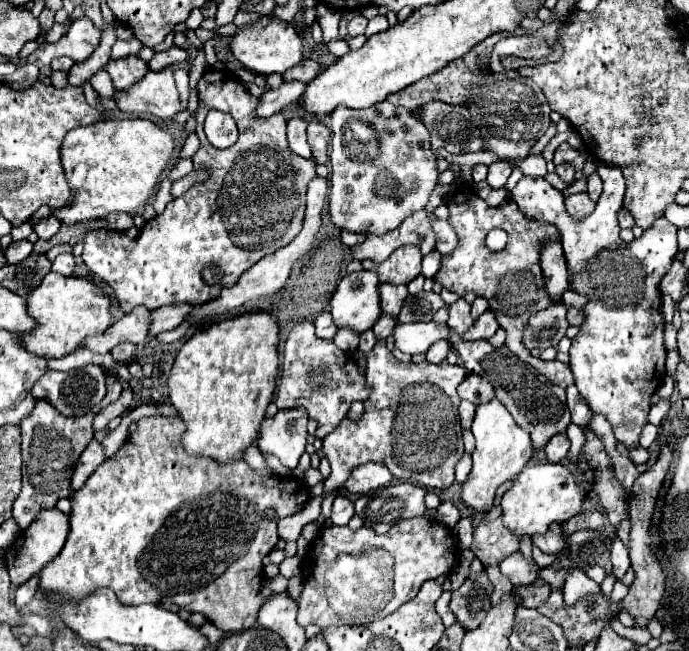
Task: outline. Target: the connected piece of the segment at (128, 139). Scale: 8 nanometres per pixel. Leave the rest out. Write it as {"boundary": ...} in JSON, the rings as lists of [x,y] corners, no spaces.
{"boundary":[[[142,118],[102,120],[92,126],[70,130],[62,142],[60,154],[74,202],[64,208],[52,208],[52,214],[64,224],[76,224],[104,218],[112,212],[136,212],[154,196],[156,184],[160,184],[162,178],[160,174],[168,168],[172,152],[172,134]]]}

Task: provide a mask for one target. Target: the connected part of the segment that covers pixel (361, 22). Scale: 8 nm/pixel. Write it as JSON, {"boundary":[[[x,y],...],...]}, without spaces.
{"boundary":[[[354,16],[354,18],[348,22],[348,36],[358,36],[358,34],[364,34],[366,24],[368,24],[368,20],[366,20],[364,16]]]}

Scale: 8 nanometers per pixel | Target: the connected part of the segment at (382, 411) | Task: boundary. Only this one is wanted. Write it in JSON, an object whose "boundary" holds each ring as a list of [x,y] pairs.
{"boundary":[[[376,340],[374,348],[368,352],[366,384],[370,388],[370,398],[364,402],[364,416],[358,422],[346,418],[324,438],[322,450],[332,466],[330,476],[324,480],[324,494],[308,500],[306,508],[298,514],[280,518],[280,538],[296,540],[304,524],[318,520],[324,496],[340,488],[346,478],[350,478],[352,470],[366,462],[382,462],[398,480],[412,480],[424,488],[448,488],[454,482],[456,462],[464,454],[458,418],[460,398],[456,394],[456,388],[464,378],[466,370],[458,364],[400,362],[386,348],[386,340]]]}

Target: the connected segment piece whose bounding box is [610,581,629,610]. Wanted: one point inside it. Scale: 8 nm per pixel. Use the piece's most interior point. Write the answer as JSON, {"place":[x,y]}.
{"place":[620,590]}

